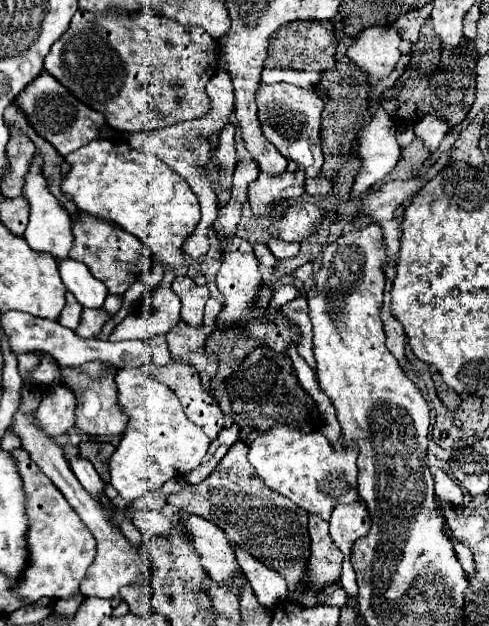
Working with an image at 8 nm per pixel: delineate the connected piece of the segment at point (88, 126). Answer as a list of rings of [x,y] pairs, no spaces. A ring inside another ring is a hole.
[[[40,75],[36,81],[32,81],[20,95],[18,95],[18,105],[28,113],[30,123],[34,125],[34,129],[38,131],[38,135],[42,135],[44,139],[48,139],[62,157],[66,157],[68,153],[80,149],[82,145],[98,139],[98,129],[106,125],[104,115],[100,115],[98,111],[86,107],[84,103],[80,103],[66,87],[62,87],[52,75]]]

